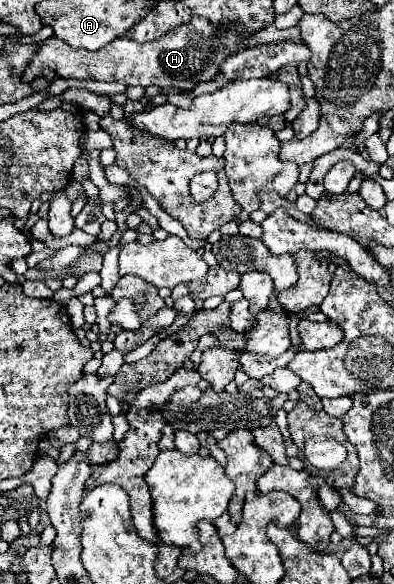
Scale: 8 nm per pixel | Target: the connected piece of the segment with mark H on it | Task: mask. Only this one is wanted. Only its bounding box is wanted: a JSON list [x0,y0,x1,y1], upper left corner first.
[23,17,253,91]

